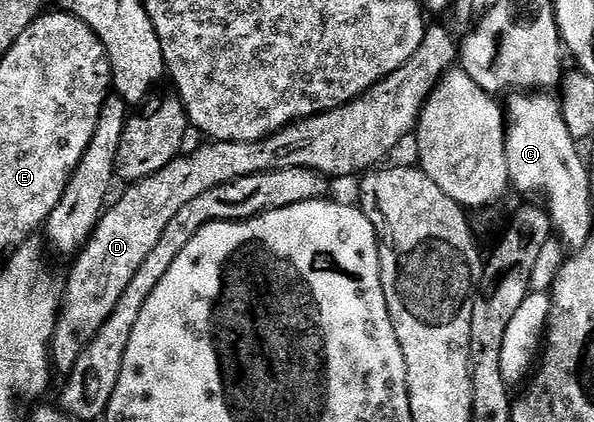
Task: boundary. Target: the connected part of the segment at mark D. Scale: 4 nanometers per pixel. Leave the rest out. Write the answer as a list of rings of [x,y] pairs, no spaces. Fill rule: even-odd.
[[[433,24],[427,25],[426,38],[422,41],[422,46],[419,50],[414,53],[412,57],[406,61],[406,63],[400,68],[396,68],[396,72],[392,72],[387,78],[382,78],[372,88],[368,88],[363,94],[354,98],[350,102],[345,102],[343,106],[338,106],[335,110],[325,110],[322,114],[314,114],[310,118],[300,118],[297,122],[292,122],[290,125],[285,126],[283,130],[277,130],[274,134],[267,135],[266,138],[261,138],[255,142],[216,142],[213,140],[203,141],[203,146],[198,146],[190,155],[181,154],[174,158],[168,164],[164,166],[159,172],[154,173],[152,176],[145,177],[144,180],[131,183],[127,188],[126,192],[112,205],[109,205],[102,215],[101,220],[97,224],[97,228],[94,229],[90,235],[89,240],[77,253],[77,256],[67,278],[66,278],[66,294],[61,295],[60,298],[60,309],[57,312],[57,318],[54,321],[53,333],[49,336],[49,353],[52,355],[53,361],[56,363],[63,362],[63,367],[69,368],[71,364],[76,360],[76,356],[86,346],[87,342],[90,341],[90,335],[96,333],[99,327],[102,326],[104,320],[112,314],[112,308],[116,306],[118,300],[124,288],[128,286],[128,280],[132,280],[132,276],[136,274],[136,270],[140,268],[140,264],[146,259],[146,255],[151,252],[153,246],[155,246],[160,234],[164,232],[166,226],[168,226],[170,220],[178,214],[178,210],[188,204],[189,200],[192,200],[196,196],[200,196],[203,192],[208,192],[212,188],[216,188],[220,184],[228,184],[232,180],[240,180],[244,176],[252,176],[253,174],[259,174],[260,172],[268,172],[269,170],[283,170],[284,168],[308,168],[314,170],[316,173],[325,176],[327,179],[333,180],[333,178],[346,178],[349,174],[357,175],[359,172],[369,171],[371,168],[377,167],[378,162],[381,158],[386,158],[402,141],[405,140],[406,134],[413,135],[415,133],[418,117],[422,114],[422,105],[426,102],[426,98],[434,90],[434,87],[438,83],[438,79],[446,73],[447,70],[451,69],[455,65],[458,56],[459,43],[454,42],[454,38],[445,30],[442,26],[433,26]]]

